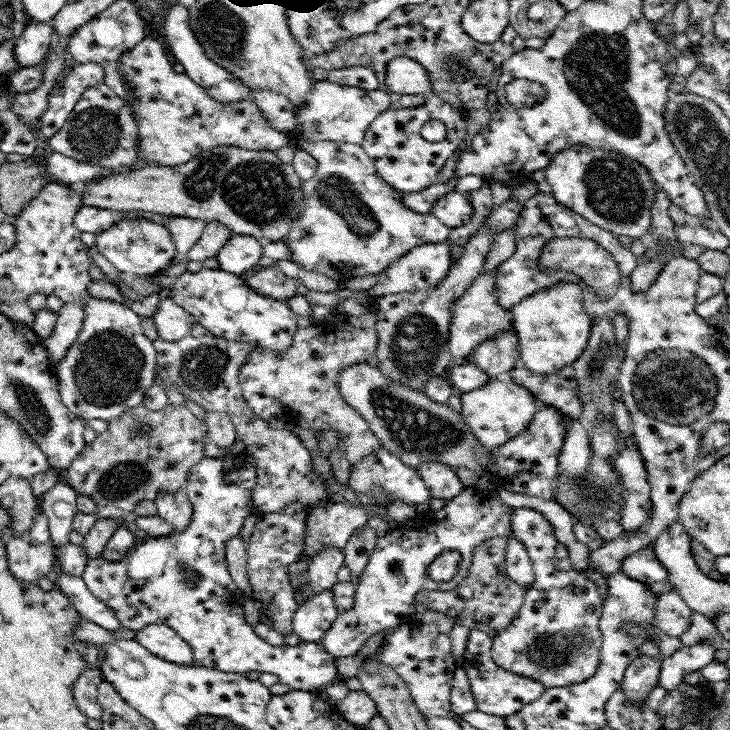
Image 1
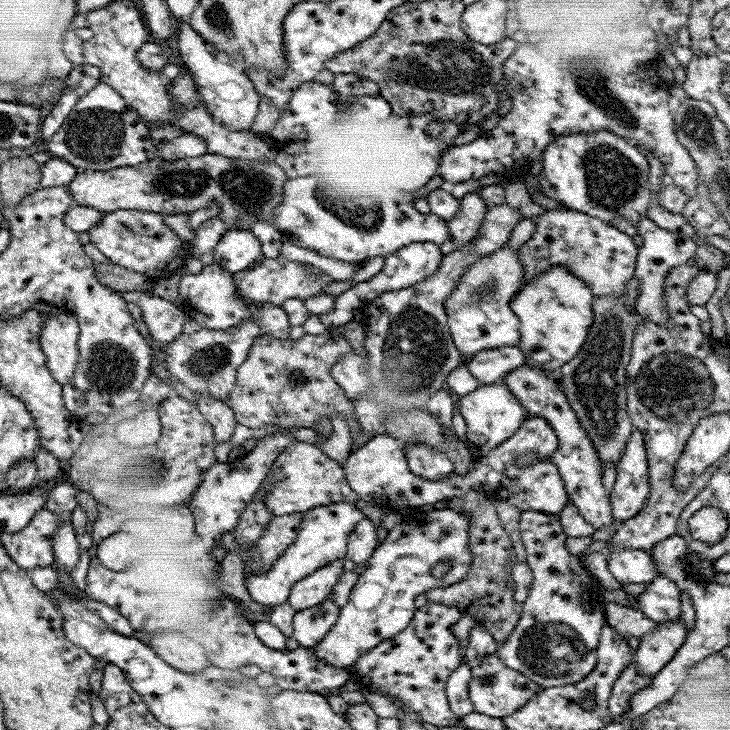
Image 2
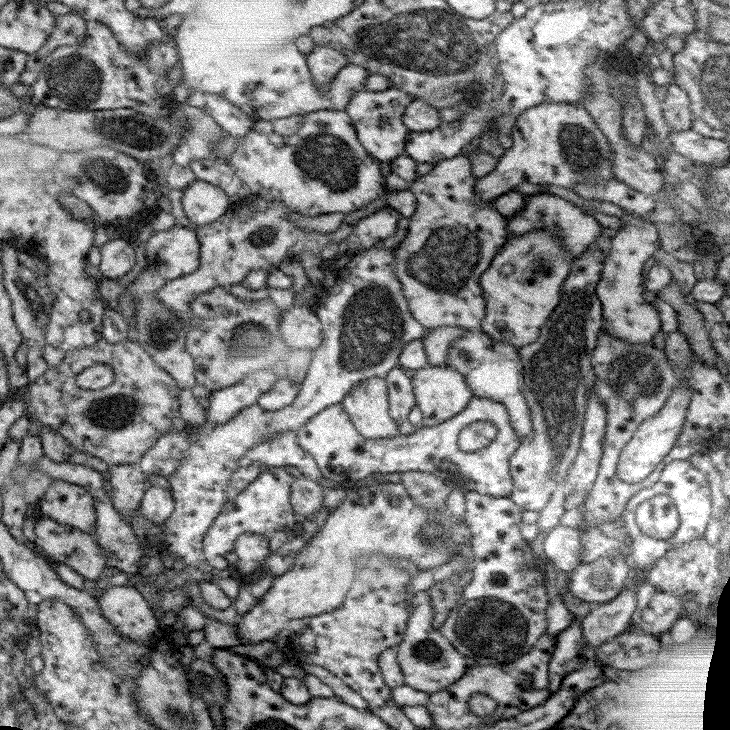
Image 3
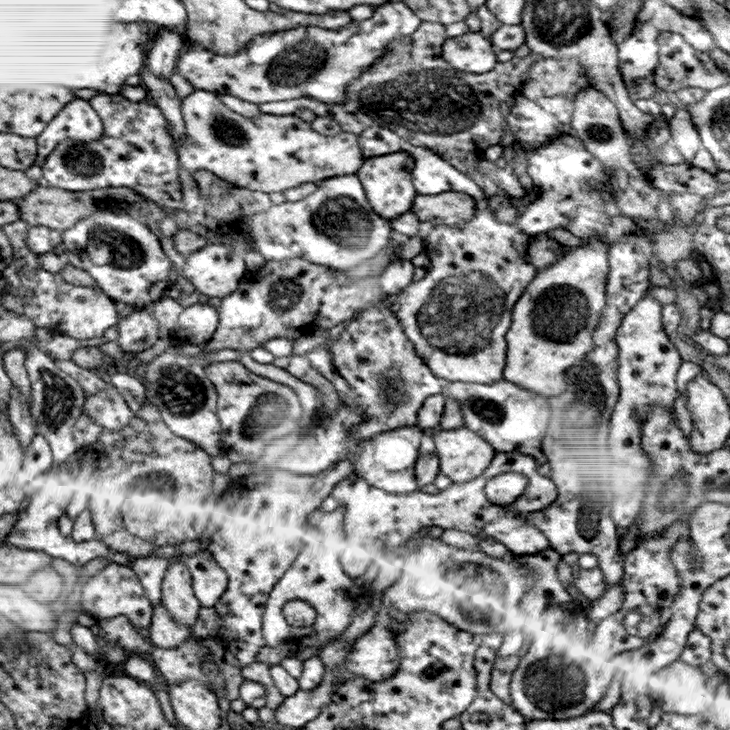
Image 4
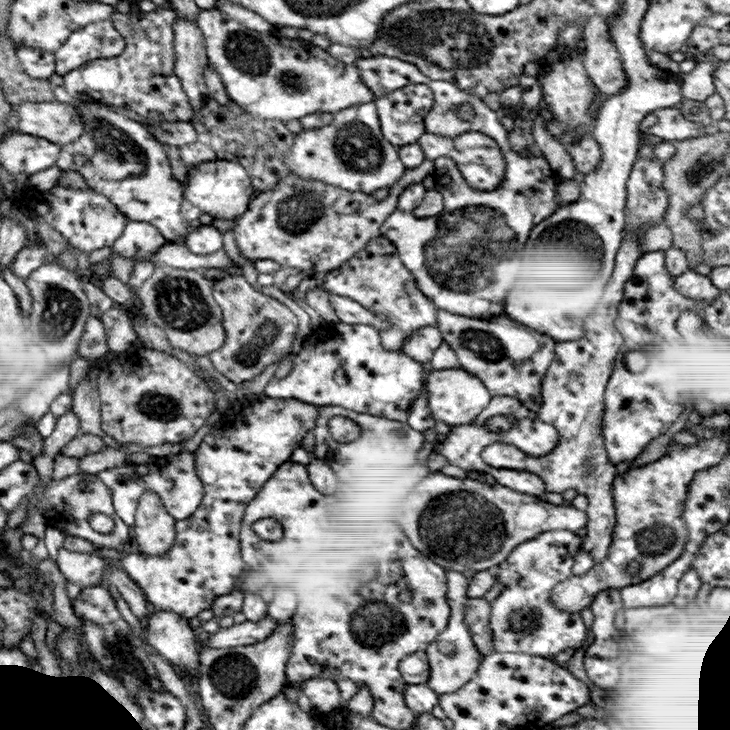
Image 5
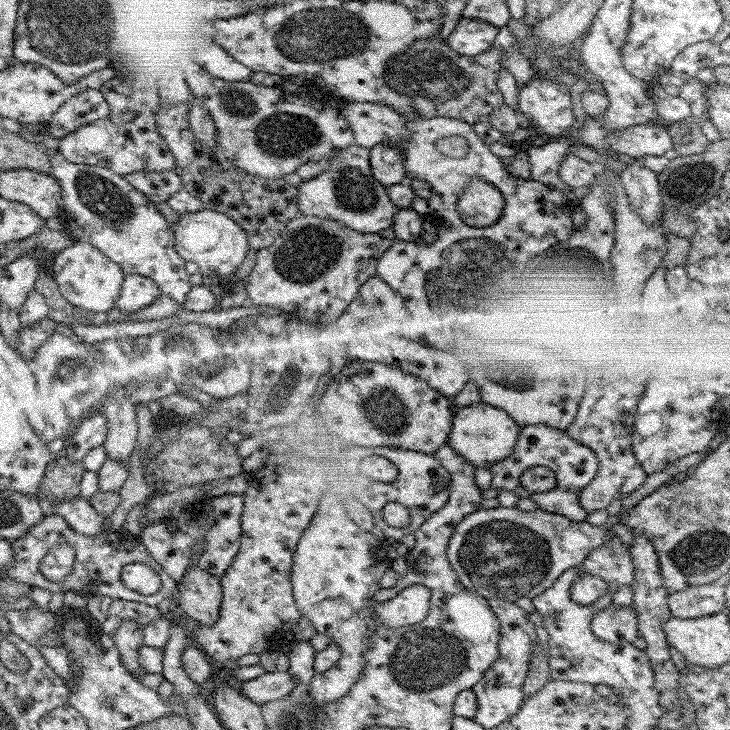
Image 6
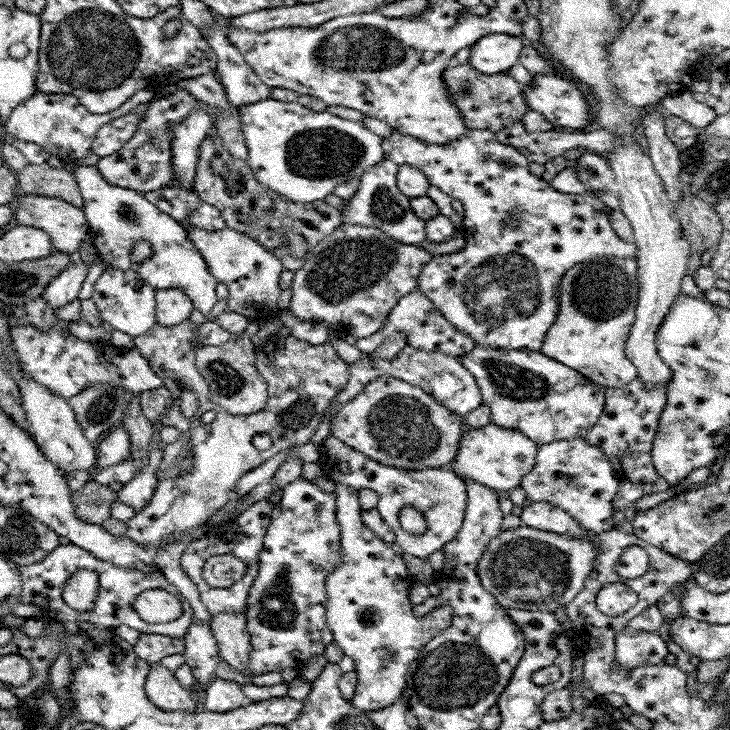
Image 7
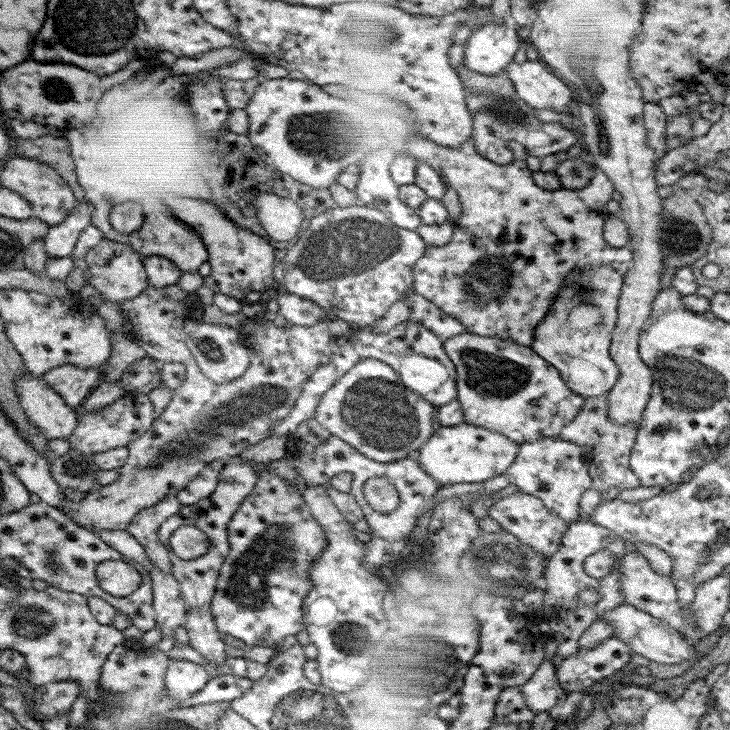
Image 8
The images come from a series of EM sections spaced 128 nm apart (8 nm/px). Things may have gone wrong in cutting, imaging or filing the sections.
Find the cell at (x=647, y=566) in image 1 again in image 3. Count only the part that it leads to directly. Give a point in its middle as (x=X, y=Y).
(x=562, y=546)

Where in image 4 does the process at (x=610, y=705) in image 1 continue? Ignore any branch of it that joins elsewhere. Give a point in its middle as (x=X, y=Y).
(x=638, y=710)

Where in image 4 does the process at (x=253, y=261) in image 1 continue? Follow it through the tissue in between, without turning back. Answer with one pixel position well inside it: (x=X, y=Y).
(x=213, y=272)

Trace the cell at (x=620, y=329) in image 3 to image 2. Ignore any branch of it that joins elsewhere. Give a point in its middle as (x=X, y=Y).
(x=661, y=250)

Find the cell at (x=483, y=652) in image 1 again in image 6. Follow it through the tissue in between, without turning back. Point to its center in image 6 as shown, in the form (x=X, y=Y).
(x=499, y=694)

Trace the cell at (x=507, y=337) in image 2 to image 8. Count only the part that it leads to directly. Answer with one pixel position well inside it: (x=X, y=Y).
(x=513, y=245)

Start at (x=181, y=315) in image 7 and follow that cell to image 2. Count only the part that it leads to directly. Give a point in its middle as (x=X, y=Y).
(x=164, y=321)

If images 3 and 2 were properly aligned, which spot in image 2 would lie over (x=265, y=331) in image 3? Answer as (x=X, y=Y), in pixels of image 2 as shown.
(x=306, y=371)

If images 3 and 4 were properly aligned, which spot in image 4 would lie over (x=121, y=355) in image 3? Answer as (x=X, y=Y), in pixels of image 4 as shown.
(x=145, y=432)

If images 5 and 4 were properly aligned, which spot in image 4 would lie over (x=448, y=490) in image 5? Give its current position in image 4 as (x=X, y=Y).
(x=456, y=555)

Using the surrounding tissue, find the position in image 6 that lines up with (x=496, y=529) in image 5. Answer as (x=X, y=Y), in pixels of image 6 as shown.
(x=537, y=557)

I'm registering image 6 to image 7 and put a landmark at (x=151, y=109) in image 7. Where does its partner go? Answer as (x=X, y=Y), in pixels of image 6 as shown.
(x=125, y=86)

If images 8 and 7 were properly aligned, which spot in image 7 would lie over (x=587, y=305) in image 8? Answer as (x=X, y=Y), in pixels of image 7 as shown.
(x=601, y=305)

